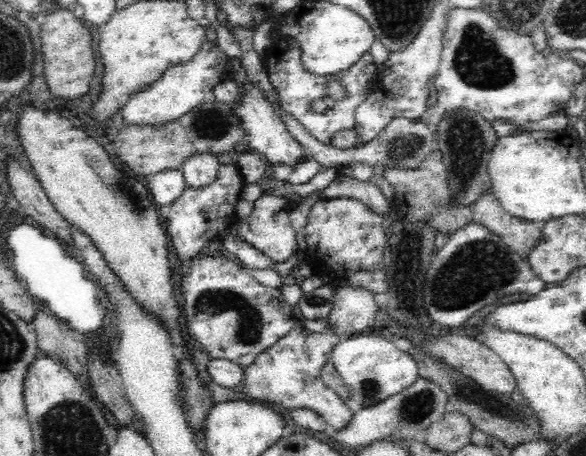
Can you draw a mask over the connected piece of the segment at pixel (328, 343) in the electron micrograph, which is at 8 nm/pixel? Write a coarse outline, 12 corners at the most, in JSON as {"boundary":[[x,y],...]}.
{"boundary":[[300,326],[257,355],[251,400],[311,408],[330,432],[354,414],[320,377],[335,333]]}

